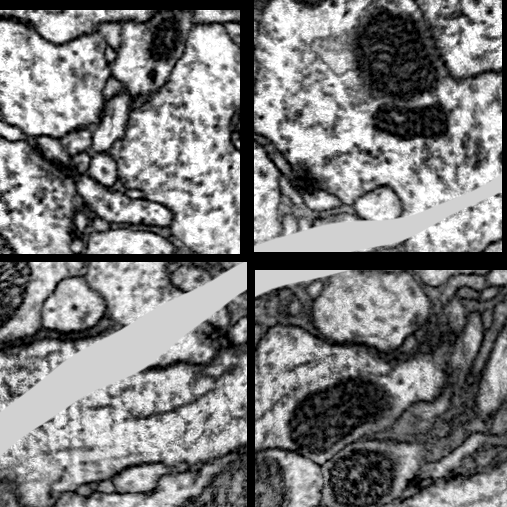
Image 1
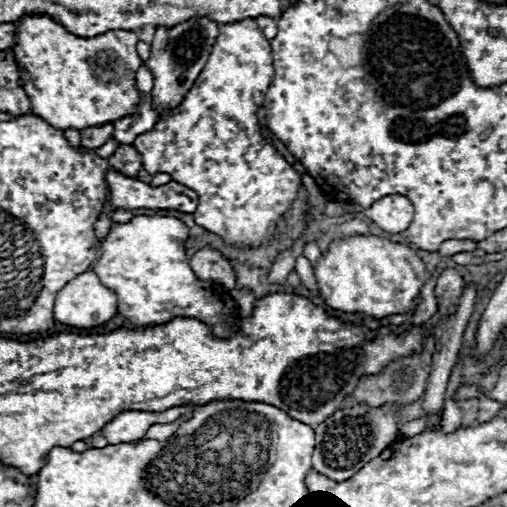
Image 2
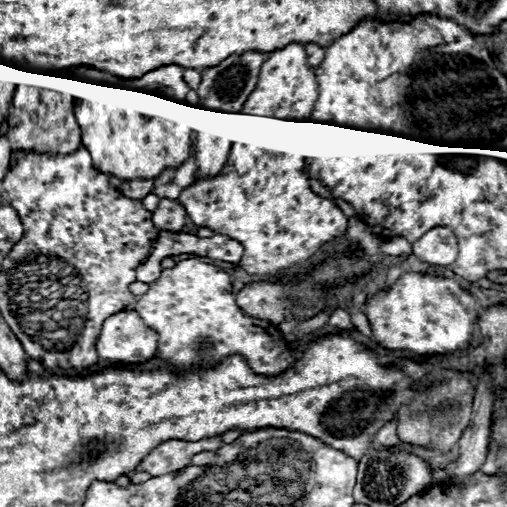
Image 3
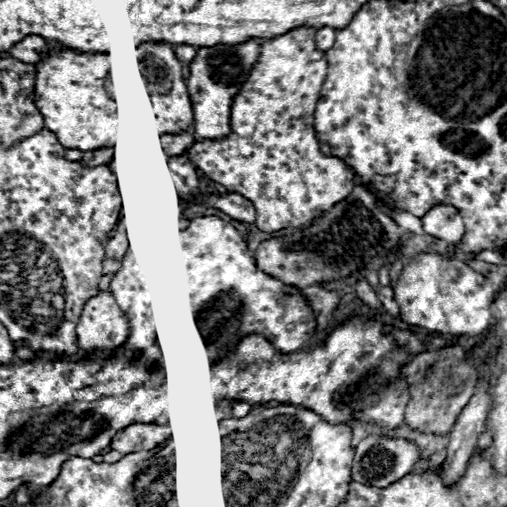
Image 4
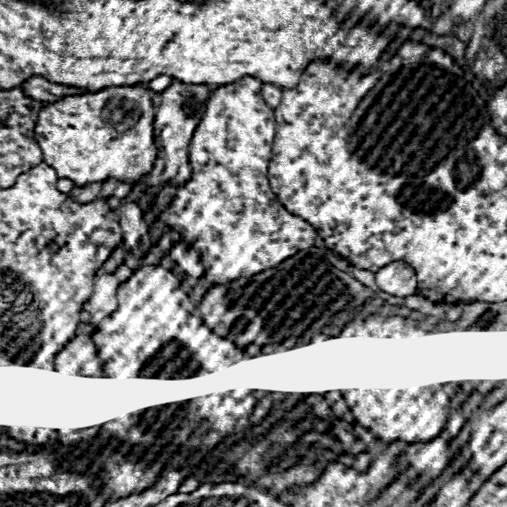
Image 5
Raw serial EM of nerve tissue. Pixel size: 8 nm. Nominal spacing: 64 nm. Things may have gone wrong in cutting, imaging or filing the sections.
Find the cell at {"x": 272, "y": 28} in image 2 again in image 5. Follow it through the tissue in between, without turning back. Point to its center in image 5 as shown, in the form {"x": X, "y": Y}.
{"x": 272, "y": 94}

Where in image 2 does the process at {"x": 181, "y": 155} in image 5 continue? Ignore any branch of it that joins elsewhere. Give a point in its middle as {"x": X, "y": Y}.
{"x": 178, "y": 54}

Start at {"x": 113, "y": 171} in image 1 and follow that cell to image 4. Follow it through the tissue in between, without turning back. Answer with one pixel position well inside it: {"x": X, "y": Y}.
{"x": 181, "y": 170}

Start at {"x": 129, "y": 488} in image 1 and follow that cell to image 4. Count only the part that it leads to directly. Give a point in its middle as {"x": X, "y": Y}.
{"x": 138, "y": 437}

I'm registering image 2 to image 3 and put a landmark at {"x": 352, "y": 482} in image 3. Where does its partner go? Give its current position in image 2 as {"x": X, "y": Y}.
{"x": 309, "y": 451}

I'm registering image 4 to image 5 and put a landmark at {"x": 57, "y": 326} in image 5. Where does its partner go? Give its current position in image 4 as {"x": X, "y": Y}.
{"x": 76, "y": 294}

